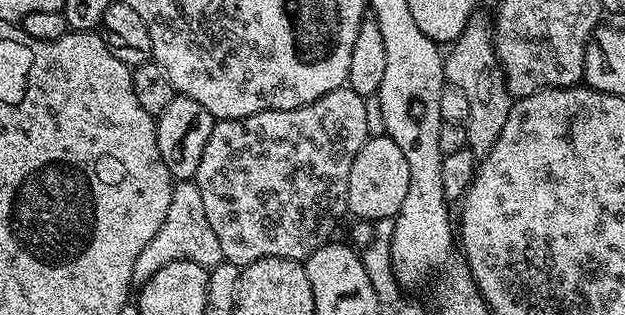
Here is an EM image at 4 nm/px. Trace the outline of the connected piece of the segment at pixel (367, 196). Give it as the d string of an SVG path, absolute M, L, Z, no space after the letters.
M386 133L371 135L367 143L361 145L357 157L353 157L353 165L349 169L348 212L352 216L355 214L354 218L359 221L394 219L408 189L409 165L405 162L405 153L401 153L401 145Z

